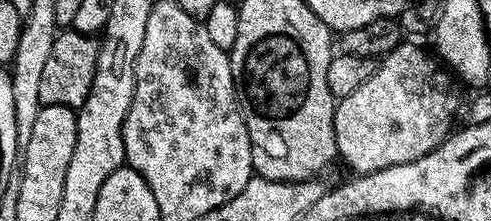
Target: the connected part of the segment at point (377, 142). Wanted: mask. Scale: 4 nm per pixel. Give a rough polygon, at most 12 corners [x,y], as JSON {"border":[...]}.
{"border":[[403,41],[333,108],[357,175],[431,153],[463,99]]}

